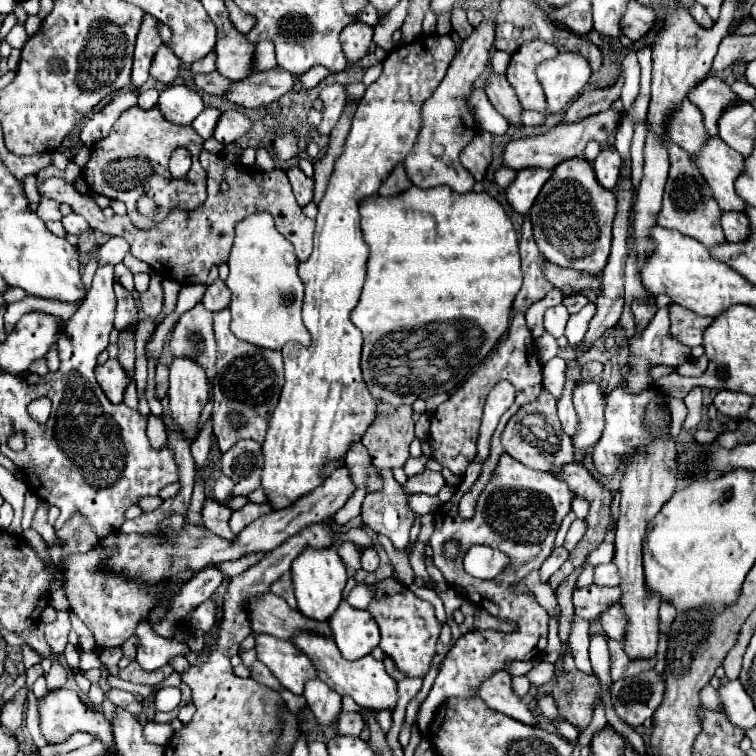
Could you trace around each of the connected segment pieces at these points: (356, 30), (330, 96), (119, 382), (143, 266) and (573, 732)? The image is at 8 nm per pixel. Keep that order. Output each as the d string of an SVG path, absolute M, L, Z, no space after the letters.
M361 21L347 23L347 27L341 31L341 43L343 43L343 51L347 55L347 61L357 63L369 51L371 37L373 37L371 25L361 23Z
M333 83L333 85L327 85L321 95L319 95L325 103L325 109L323 109L323 121L321 125L317 127L321 135L329 135L331 129L335 127L335 123L339 121L339 115L343 111L343 105L345 105L345 87L341 83Z
M109 359L107 363L97 365L95 375L97 375L97 383L101 385L103 393L109 397L109 401L111 403L121 403L123 401L123 391L125 391L127 383L131 379L127 377L127 373L119 365L119 361Z
M129 253L129 255L125 255L125 259L123 259L123 263L133 271L133 273L151 273L151 267L147 265L147 263L141 263L139 259L133 259L133 255Z
M555 721L554 723L559 733L563 736L564 739L574 742L579 736L579 732L574 726L569 724L566 721Z

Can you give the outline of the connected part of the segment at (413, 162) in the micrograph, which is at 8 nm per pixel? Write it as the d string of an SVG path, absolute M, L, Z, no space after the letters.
M487 3L481 9L481 13L483 13L483 21L465 39L457 57L450 64L445 79L433 91L433 95L423 103L421 131L419 131L419 137L413 145L413 151L405 159L407 175L417 187L427 189L427 187L437 187L437 185L447 185L457 193L467 193L475 185L473 175L459 163L461 149L477 133L475 119L471 117L471 113L465 105L465 97L469 95L471 87L475 85L479 75L485 73L485 69L489 65L489 55L491 55L491 47L493 47L493 39L495 39L493 17L497 15L497 3Z

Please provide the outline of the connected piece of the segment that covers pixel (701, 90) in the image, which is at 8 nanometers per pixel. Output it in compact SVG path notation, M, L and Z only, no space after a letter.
M707 75L707 79L697 83L697 87L689 91L689 101L693 101L693 105L701 109L709 135L717 135L717 119L721 111L735 99L737 95L729 89L729 85L713 75Z

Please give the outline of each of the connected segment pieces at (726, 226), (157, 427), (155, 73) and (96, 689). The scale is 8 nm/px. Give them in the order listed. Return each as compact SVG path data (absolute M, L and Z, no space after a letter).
M723 211L721 213L721 227L725 231L727 241L741 241L745 235L749 235L749 221L739 211Z
M149 415L149 441L153 447L163 447L167 443L167 433L165 433L165 425L159 417L155 415Z
M163 43L157 51L157 55L153 57L153 63L151 63L151 77L155 77L157 81L161 83L171 83L179 73L179 59L177 55L173 55L169 51L169 45Z
M99 683L91 685L91 689L89 689L89 693L87 693L87 699L89 699L89 703L93 705L93 709L101 711L101 703L103 703L103 689L99 687Z

